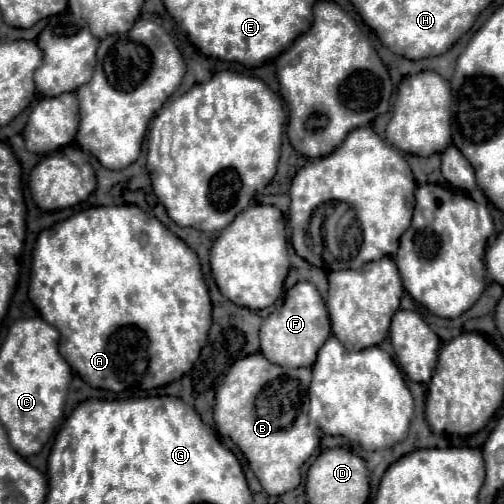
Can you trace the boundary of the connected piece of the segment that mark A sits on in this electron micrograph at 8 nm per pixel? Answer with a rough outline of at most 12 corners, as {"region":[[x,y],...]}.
{"region":[[139,206],[39,234],[29,298],[93,388],[153,390],[211,328]]}

